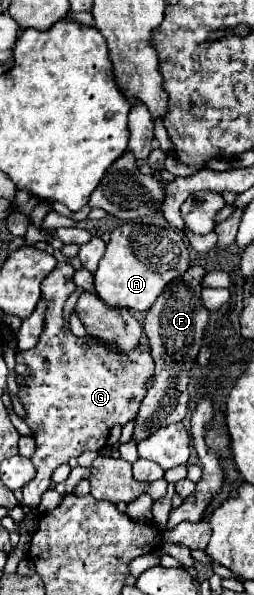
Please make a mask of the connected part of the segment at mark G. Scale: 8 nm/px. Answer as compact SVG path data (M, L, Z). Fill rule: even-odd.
M58 263L58 267L44 279L42 283L42 299L46 301L44 331L34 349L16 353L16 361L28 367L28 373L22 375L24 385L18 389L18 399L26 411L24 421L28 423L32 437L36 441L36 451L32 455L36 477L22 487L24 497L20 501L20 505L28 509L38 507L42 493L50 487L50 475L58 465L68 463L68 459L72 457L80 457L84 451L100 451L102 447L106 447L108 435L114 425L124 427L128 421L136 417L138 407L146 395L146 383L154 375L154 359L148 347L138 345L132 351L124 353L104 343L102 339L92 339L92 335L76 337L72 331L64 329L64 303L70 297L70 293L76 289L72 275L74 275L74 267L70 263Z

